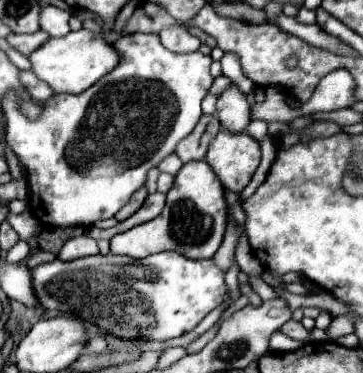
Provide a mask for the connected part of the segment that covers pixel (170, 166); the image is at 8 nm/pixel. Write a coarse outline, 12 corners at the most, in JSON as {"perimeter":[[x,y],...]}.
{"perimeter":[[177,154],[167,156],[157,168],[177,174],[183,166]]}

